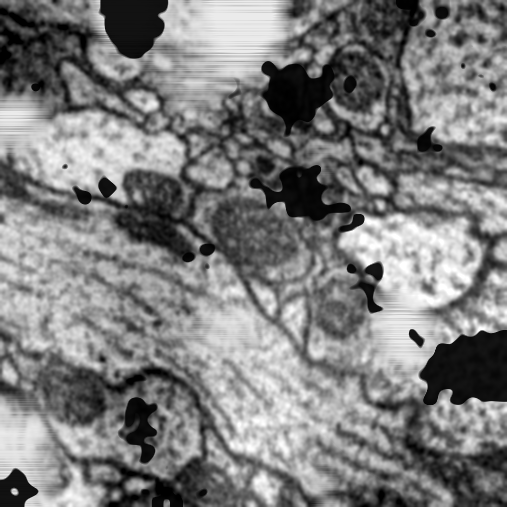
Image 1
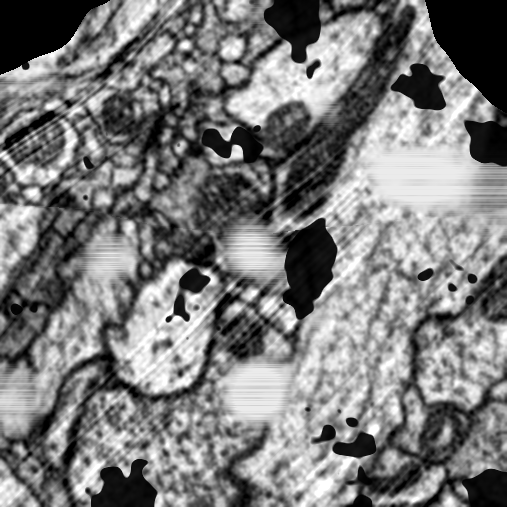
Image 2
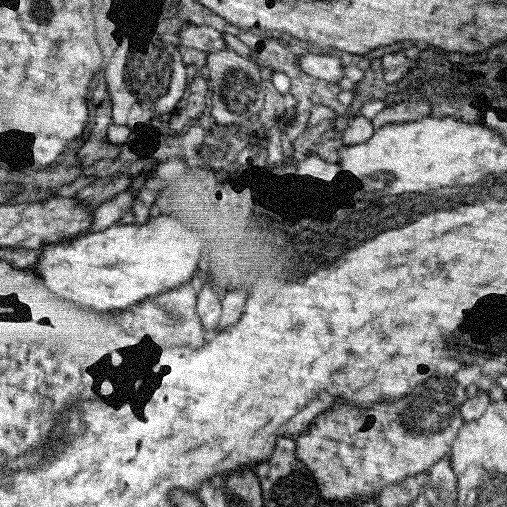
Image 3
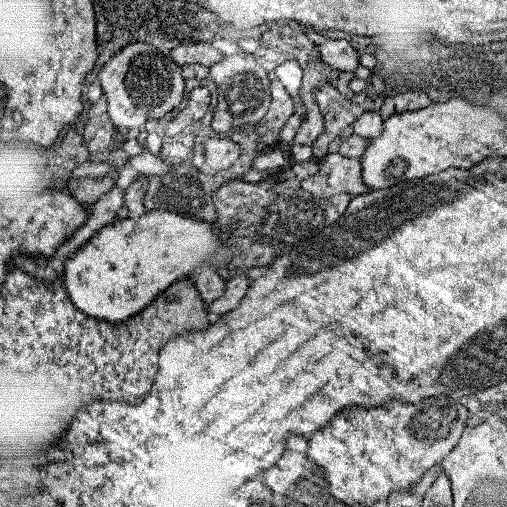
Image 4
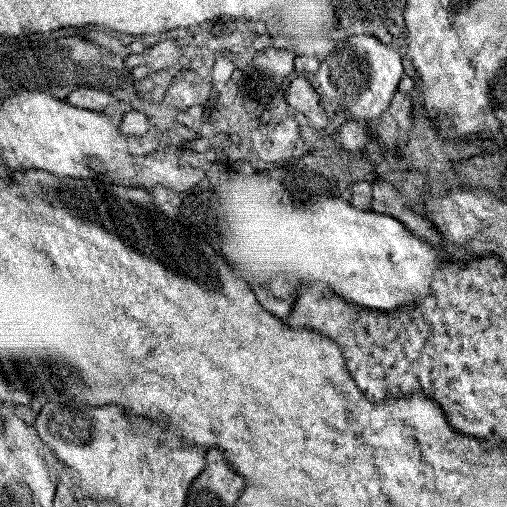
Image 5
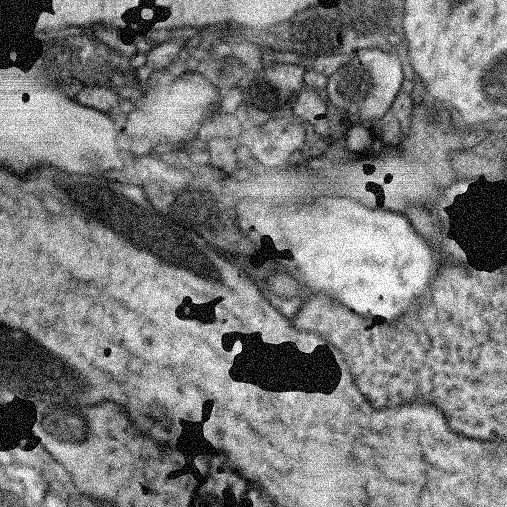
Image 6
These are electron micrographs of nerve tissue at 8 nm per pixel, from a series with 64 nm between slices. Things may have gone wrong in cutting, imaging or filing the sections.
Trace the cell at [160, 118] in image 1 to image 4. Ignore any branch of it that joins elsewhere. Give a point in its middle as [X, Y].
[370, 126]

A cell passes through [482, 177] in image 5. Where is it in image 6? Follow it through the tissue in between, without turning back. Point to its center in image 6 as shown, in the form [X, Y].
[466, 166]

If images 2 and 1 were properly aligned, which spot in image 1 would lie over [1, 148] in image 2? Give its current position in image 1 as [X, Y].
[386, 73]

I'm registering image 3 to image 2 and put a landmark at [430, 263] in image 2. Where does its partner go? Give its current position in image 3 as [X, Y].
[365, 339]

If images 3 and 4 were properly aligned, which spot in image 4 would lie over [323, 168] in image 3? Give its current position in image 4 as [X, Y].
[338, 164]

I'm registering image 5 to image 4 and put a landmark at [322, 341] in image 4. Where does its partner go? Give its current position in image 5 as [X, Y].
[188, 353]

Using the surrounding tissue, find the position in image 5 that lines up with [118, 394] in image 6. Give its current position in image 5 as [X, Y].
[120, 398]

